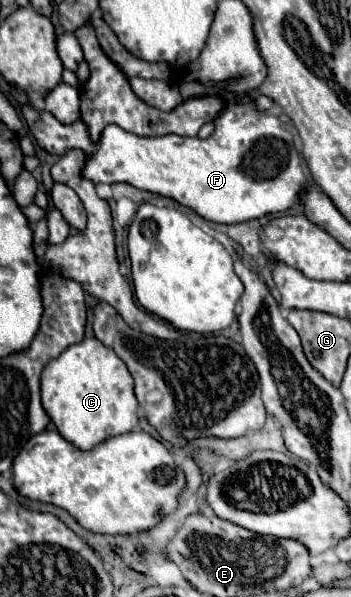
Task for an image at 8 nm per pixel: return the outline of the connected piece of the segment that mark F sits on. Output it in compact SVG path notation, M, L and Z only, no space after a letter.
M255 104L227 106L217 116L215 132L205 140L175 134L141 138L111 124L105 128L99 142L93 144L81 120L69 126L61 124L51 114L49 120L43 120L43 112L39 114L33 106L25 106L23 116L37 144L49 154L61 156L71 148L81 148L89 156L83 170L85 178L105 184L127 182L135 188L173 198L211 222L239 224L265 214L279 214L299 204L299 192L307 190L307 178L295 150L293 134L283 128L279 116L261 112Z

